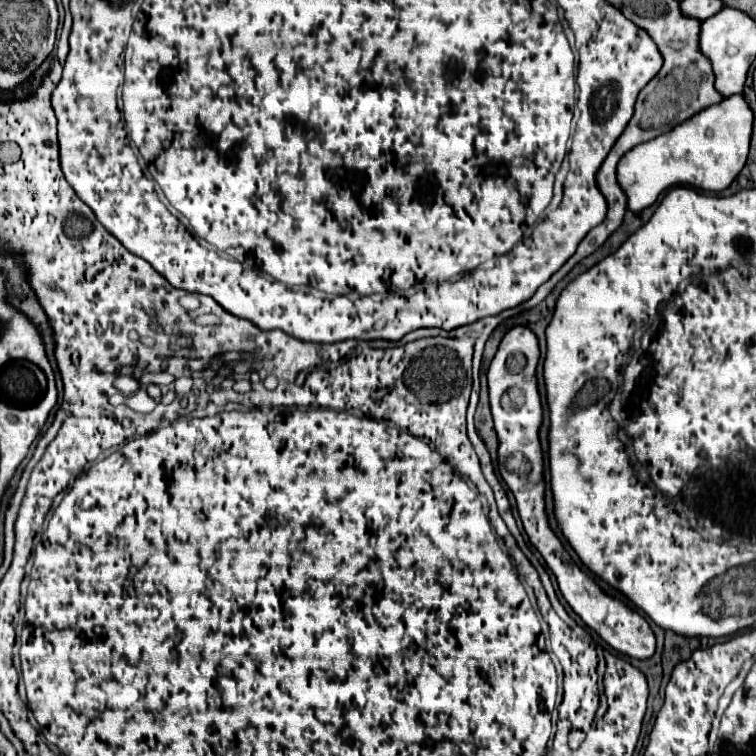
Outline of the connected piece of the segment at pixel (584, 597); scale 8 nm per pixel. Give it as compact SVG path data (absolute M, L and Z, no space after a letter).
M512 327L490 363L488 369L488 393L494 417L494 431L498 435L498 471L508 489L516 497L516 507L530 543L540 551L550 571L556 575L558 589L572 611L596 631L612 649L634 659L650 659L656 649L654 633L648 621L628 609L618 599L606 595L592 577L588 577L566 553L560 539L548 527L544 513L544 477L542 477L542 449L538 441L538 427L542 421L542 405L536 385L536 365L538 365L538 339L528 327Z

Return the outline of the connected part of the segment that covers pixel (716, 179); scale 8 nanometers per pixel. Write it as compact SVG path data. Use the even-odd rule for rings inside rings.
M736 93L696 113L690 121L676 125L670 133L636 145L618 163L618 181L628 197L628 209L636 213L650 207L664 189L674 185L690 185L716 193L726 189L748 159L752 121L754 113L744 93Z

